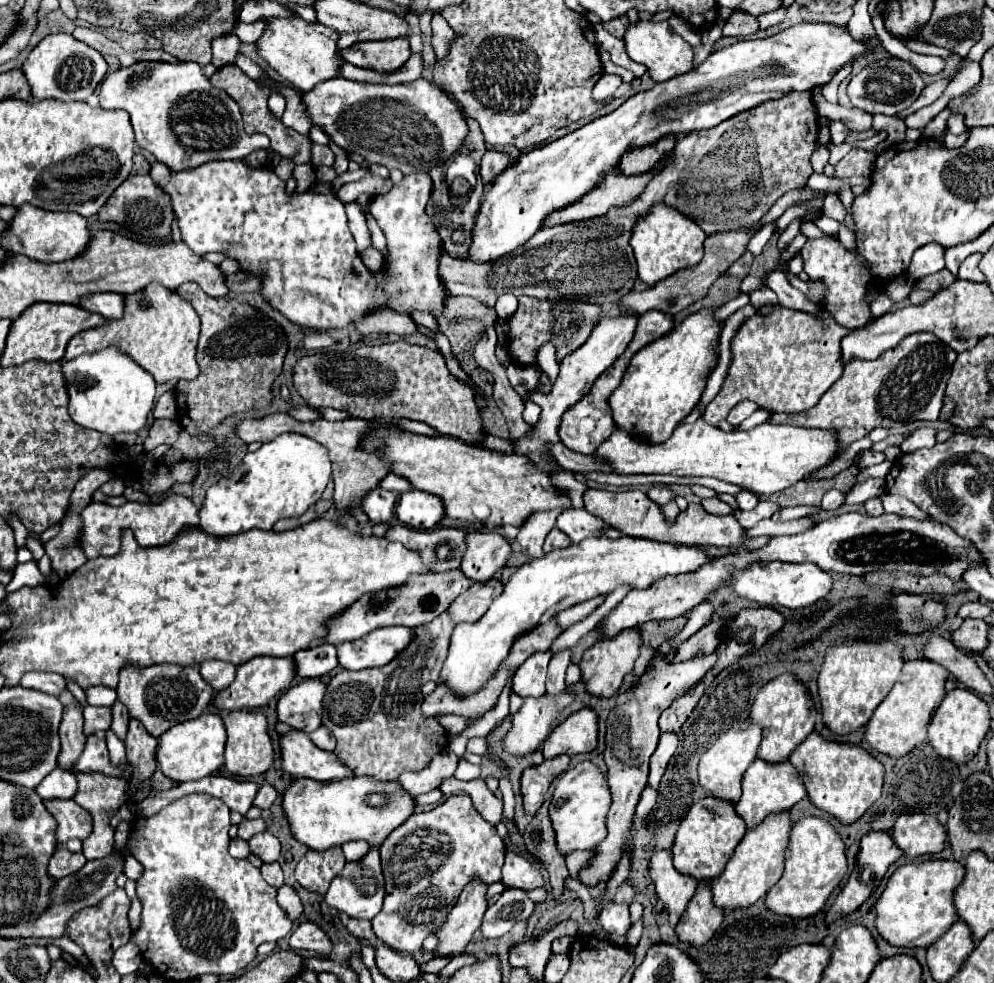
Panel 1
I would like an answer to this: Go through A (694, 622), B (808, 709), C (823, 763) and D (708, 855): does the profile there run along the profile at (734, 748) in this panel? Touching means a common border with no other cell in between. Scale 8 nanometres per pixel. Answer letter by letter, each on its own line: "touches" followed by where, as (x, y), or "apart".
A: apart
B: touches (761, 735)
C: apart
D: touches (720, 798)

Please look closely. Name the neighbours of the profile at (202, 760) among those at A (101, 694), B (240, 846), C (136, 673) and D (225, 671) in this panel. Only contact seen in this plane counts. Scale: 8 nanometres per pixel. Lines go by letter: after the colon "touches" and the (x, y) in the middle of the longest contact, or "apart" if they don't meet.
A: apart
B: apart
C: touches (179, 722)
D: apart

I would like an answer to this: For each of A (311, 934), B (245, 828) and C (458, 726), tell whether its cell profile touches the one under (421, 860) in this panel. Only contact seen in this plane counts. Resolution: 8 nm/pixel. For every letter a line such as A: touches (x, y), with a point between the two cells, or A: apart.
A: apart
B: apart
C: apart

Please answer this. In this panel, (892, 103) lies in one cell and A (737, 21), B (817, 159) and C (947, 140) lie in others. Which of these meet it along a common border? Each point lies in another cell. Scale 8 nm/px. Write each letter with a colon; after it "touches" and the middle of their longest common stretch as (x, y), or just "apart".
A: apart
B: apart
C: apart

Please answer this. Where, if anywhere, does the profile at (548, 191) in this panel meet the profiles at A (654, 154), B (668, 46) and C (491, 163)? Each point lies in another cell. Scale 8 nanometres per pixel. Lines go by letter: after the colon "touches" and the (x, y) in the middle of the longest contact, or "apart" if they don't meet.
A: touches (640, 146)
B: touches (675, 76)
C: touches (499, 174)

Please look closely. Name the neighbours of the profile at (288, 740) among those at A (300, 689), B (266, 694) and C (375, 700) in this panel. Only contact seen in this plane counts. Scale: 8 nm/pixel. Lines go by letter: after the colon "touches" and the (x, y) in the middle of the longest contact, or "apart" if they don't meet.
A: touches (300, 730)
B: apart
C: touches (342, 763)

